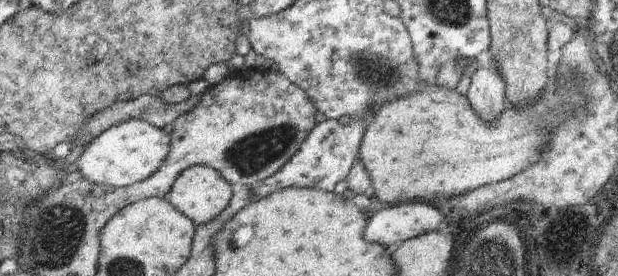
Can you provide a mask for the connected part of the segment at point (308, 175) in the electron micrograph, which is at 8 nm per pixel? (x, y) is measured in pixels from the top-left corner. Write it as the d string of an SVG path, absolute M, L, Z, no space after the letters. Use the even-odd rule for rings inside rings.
M365 114L362 118L352 120L348 125L340 125L338 120L316 124L310 135L301 143L300 149L274 175L250 187L253 197L263 198L284 188L308 187L333 192L336 183L347 178L352 164L359 157L368 117Z

